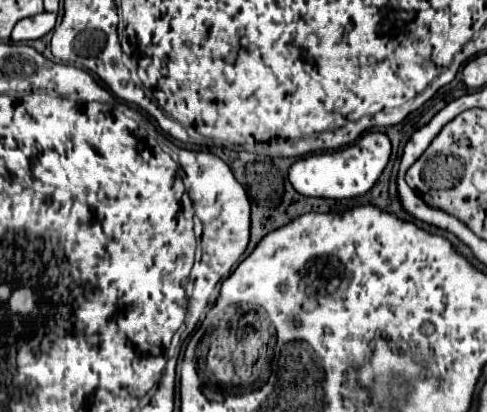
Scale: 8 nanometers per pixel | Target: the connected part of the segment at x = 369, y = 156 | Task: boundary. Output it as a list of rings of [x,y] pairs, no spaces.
[[[365,133],[357,143],[345,149],[299,159],[289,169],[289,181],[301,195],[325,199],[349,199],[367,193],[377,183],[379,175],[389,163],[389,157],[391,157],[389,137],[385,133]]]

